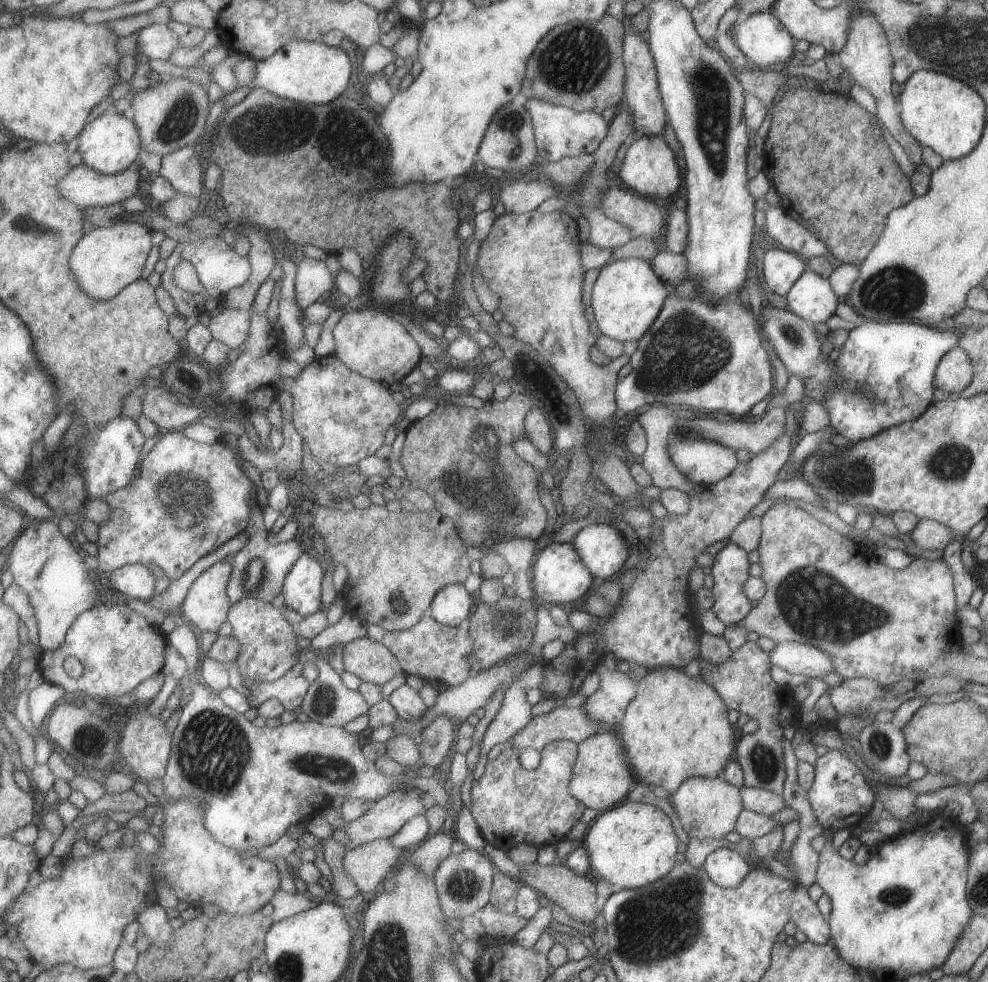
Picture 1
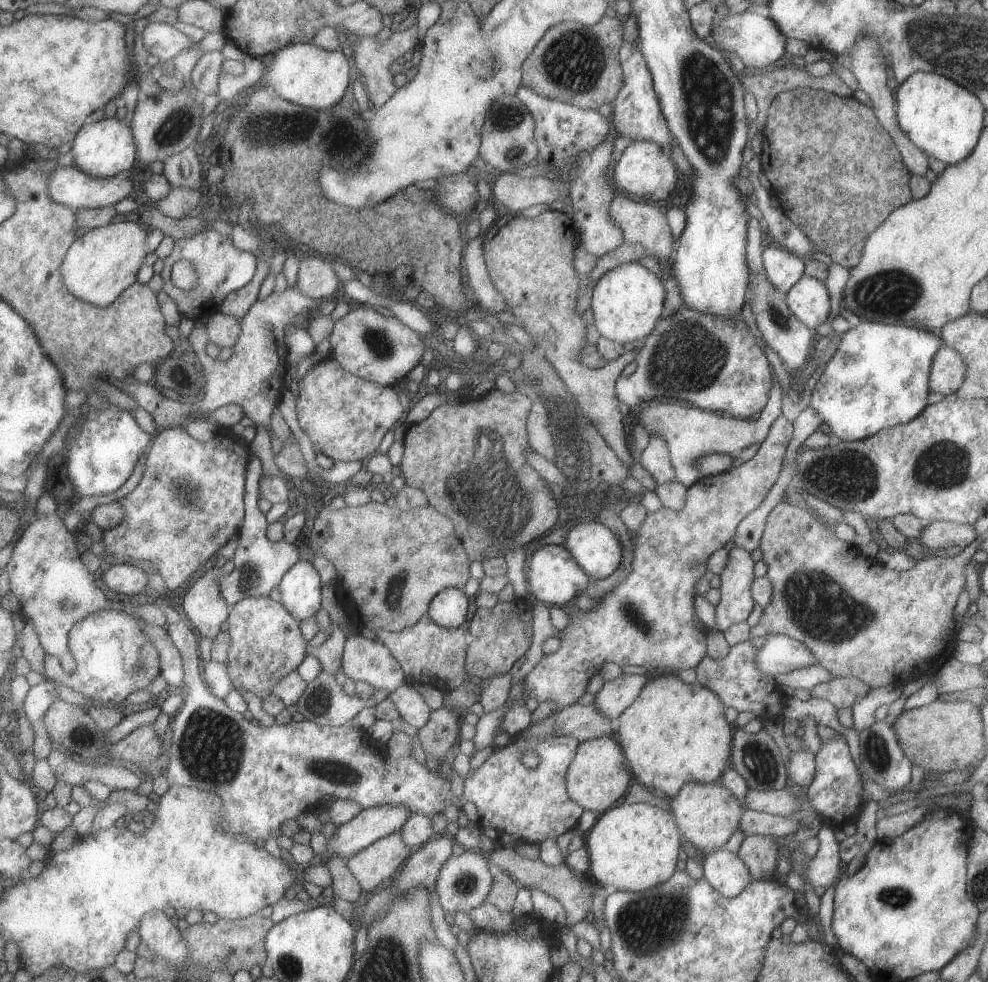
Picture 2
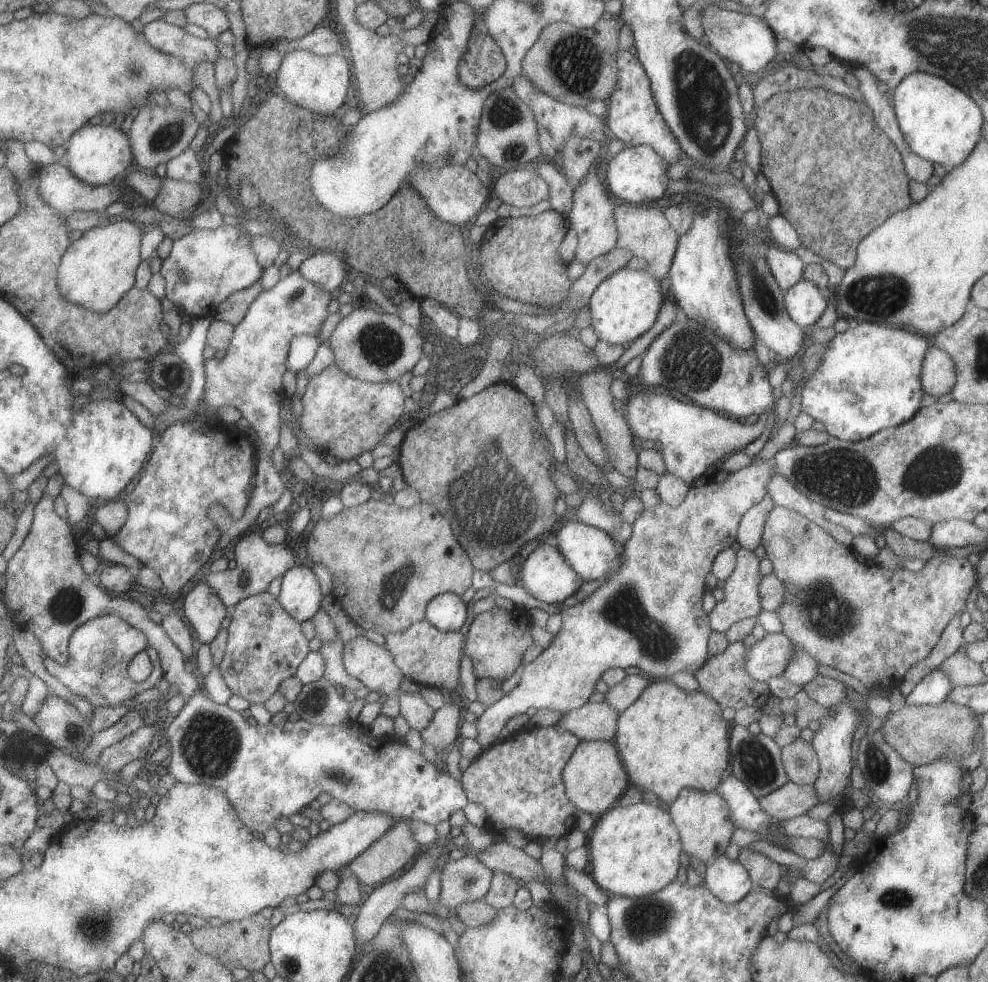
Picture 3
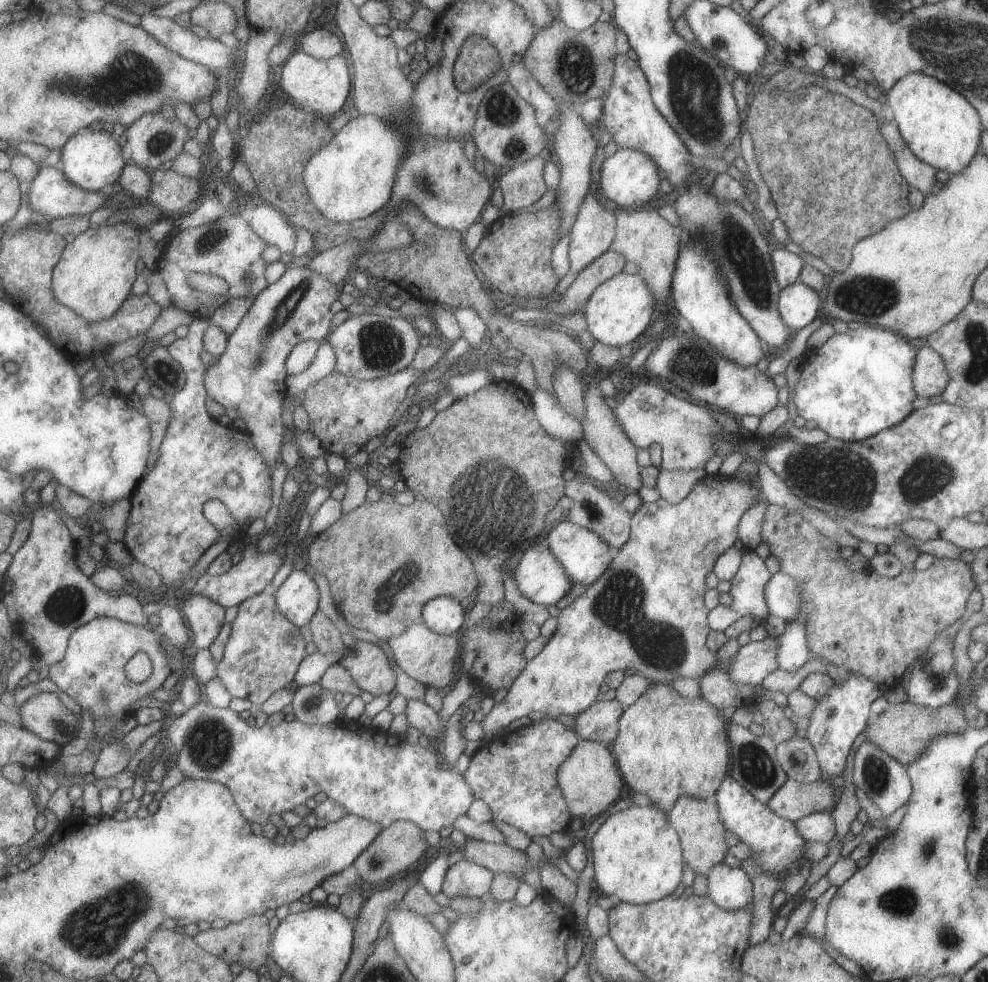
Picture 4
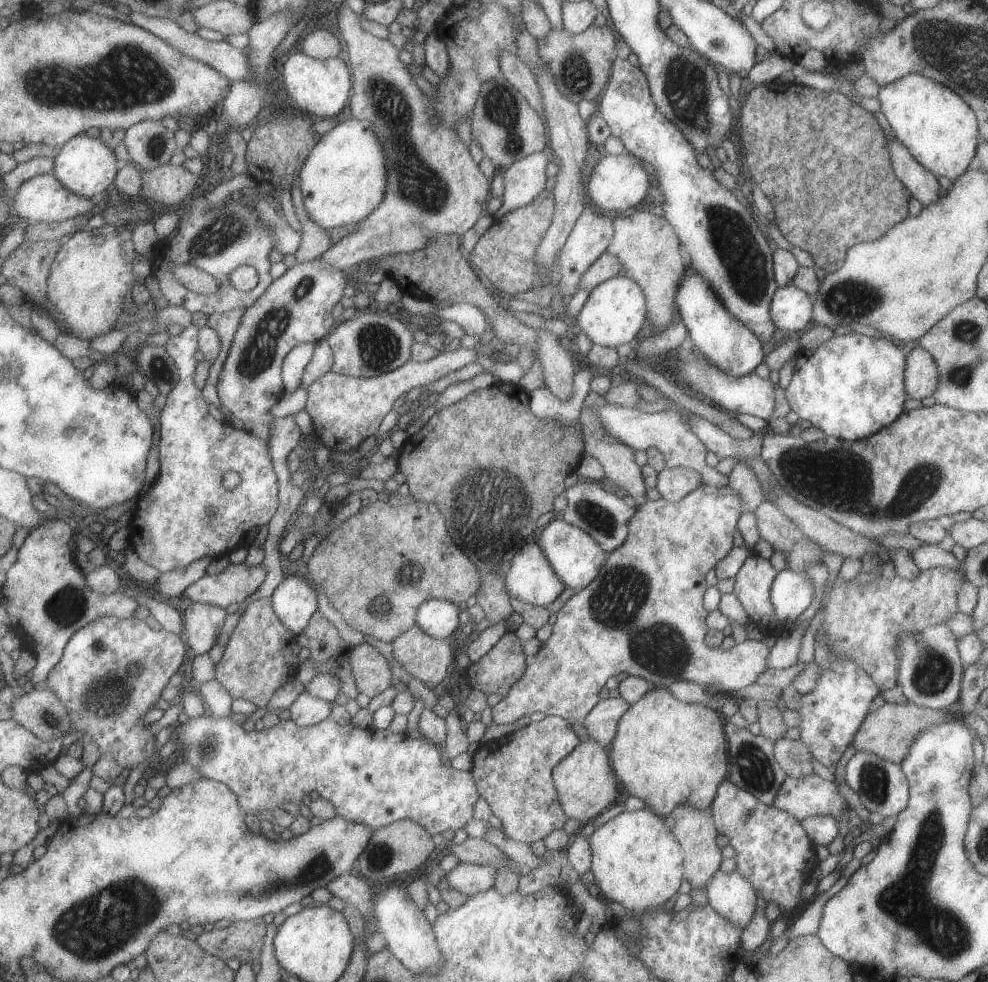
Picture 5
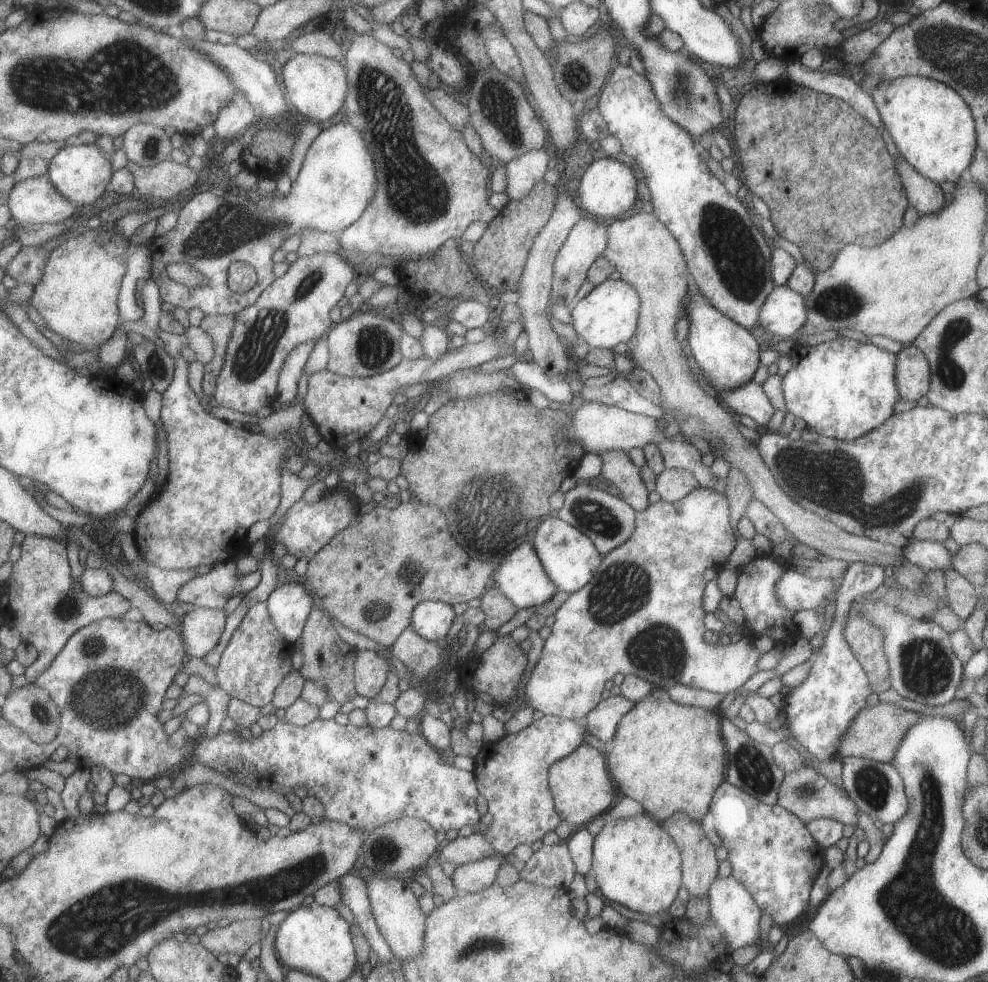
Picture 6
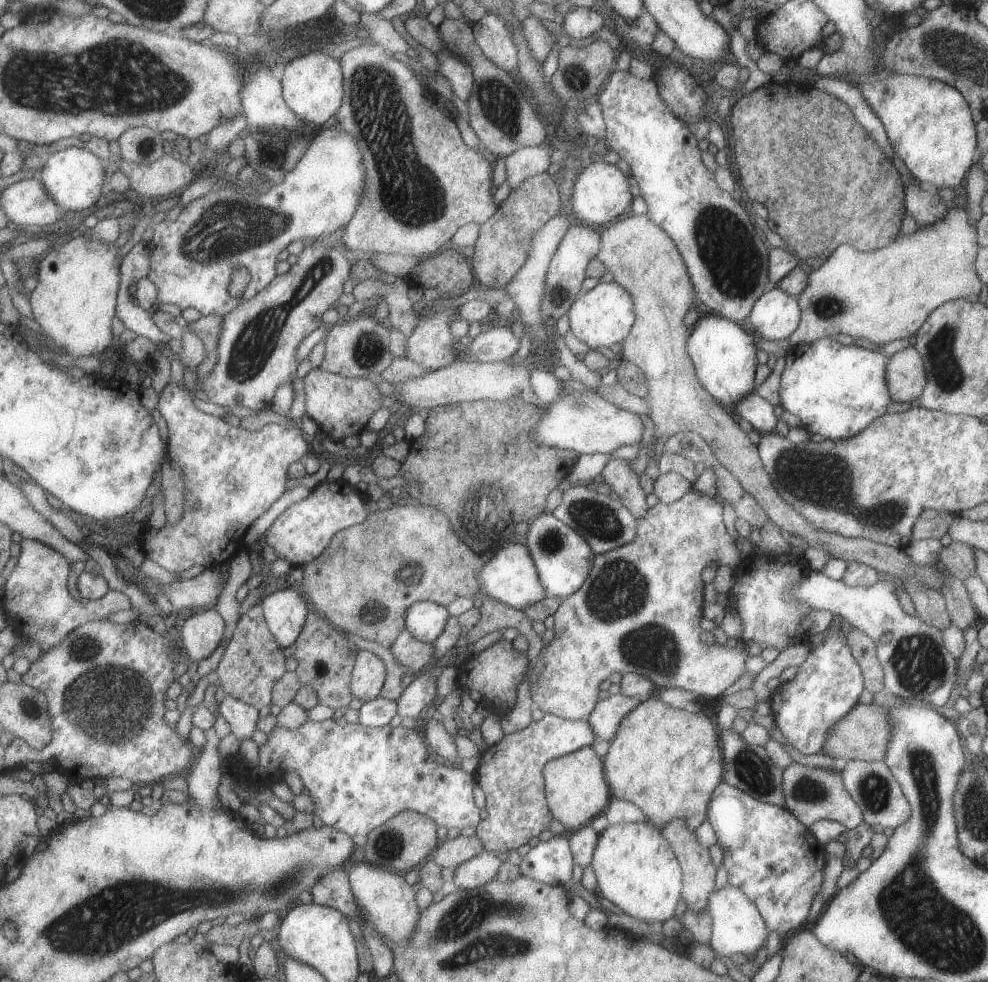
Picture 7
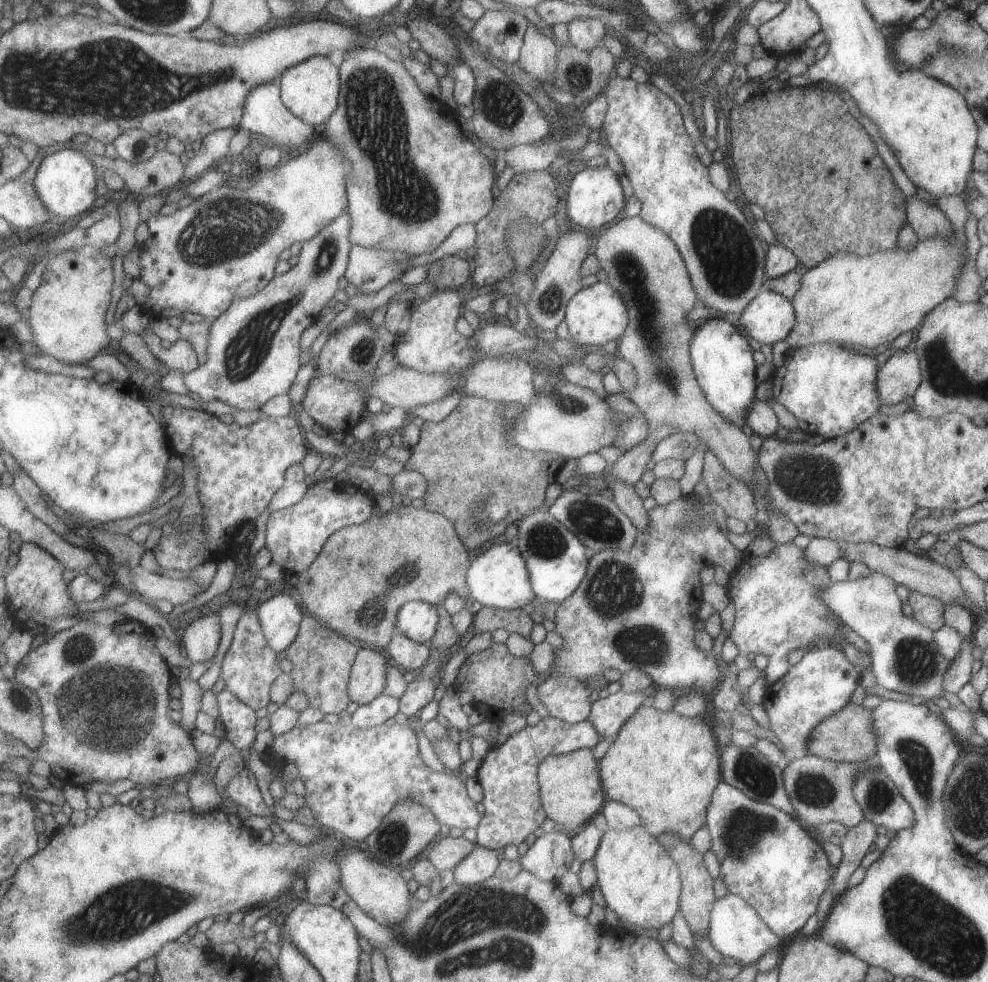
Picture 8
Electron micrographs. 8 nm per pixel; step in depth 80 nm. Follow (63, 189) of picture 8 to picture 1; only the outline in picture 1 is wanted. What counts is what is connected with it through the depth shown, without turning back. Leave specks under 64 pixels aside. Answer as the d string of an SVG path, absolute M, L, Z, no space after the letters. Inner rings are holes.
M123 113L102 114L87 123L79 136L79 142L79 149L84 152L86 164L108 175L127 170L135 161L139 160L140 152L143 150L138 124L133 119L124 116Z

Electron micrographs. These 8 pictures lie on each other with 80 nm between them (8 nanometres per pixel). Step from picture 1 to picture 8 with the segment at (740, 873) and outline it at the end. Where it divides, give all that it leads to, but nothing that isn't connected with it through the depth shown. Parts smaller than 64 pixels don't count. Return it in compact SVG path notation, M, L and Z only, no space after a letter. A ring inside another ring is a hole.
M727 894L723 898L716 898L713 902L708 921L708 937L715 951L723 957L737 960L741 966L757 962L768 950L777 950L779 936L775 936L769 928L759 919L755 910L743 902L743 898L735 894Z

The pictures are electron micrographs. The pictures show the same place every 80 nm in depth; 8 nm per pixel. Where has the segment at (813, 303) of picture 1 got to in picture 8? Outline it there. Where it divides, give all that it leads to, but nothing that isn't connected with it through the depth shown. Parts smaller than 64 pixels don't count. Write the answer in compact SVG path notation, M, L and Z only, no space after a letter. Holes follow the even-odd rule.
M762 289L739 316L743 332L761 345L783 340L795 323L791 301L777 292Z

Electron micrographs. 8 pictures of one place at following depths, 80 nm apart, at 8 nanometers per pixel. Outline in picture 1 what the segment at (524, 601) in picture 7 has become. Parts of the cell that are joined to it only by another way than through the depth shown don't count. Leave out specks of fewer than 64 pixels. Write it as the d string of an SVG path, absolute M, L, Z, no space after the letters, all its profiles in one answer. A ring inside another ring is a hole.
M571 542L549 543L544 549L537 551L531 579L535 599L546 605L567 604L579 598L584 600L597 583Z

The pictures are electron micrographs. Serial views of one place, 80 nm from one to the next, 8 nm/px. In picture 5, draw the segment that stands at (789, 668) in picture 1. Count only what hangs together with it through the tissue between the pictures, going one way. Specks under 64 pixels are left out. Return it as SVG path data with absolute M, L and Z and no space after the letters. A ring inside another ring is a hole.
M699 483L692 491L689 491L683 498L677 502L669 502L663 498L656 501L645 501L643 504L634 507L634 513L628 524L627 538L611 552L607 553L605 564L599 569L595 578L584 586L581 590L576 591L556 612L555 623L552 624L552 631L541 644L539 650L531 659L526 661L526 670L521 678L518 678L515 684L510 686L509 692L493 707L493 718L496 724L511 724L515 719L522 716L529 716L533 712L542 712L544 715L553 715L567 721L581 722L584 716L597 704L599 701L599 690L605 680L617 675L619 672L627 672L629 675L641 677L645 679L651 686L665 687L675 681L691 681L700 684L703 688L715 687L722 692L739 690L745 688L751 683L755 683L757 677L768 668L766 660L770 649L761 641L754 641L745 639L739 644L734 644L729 650L723 650L720 647L710 647L704 641L705 633L708 628L705 626L705 616L707 611L702 603L702 596L704 595L705 581L703 580L705 573L714 568L715 563L723 558L730 550L733 544L733 532L736 529L736 522L741 513L741 499L739 495L727 485L722 487L704 485Z

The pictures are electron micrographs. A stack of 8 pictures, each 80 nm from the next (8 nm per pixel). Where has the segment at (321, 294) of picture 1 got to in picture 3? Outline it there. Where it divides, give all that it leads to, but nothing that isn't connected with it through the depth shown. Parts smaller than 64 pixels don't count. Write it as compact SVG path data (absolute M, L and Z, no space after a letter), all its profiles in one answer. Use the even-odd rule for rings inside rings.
M317 251L315 255L311 255L305 262L301 264L300 270L301 274L307 278L307 280L311 280L313 284L317 284L321 290L325 290L325 292L335 292L337 288L344 285L347 276L347 270L349 267L346 256L350 253L346 253L345 255L341 255L339 252L324 252Z

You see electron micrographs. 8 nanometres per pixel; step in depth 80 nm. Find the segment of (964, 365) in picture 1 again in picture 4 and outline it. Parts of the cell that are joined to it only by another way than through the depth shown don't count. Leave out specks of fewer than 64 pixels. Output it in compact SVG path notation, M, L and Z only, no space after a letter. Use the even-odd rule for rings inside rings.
M928 346L916 351L911 368L911 384L918 398L939 396L947 386L947 372L943 360Z

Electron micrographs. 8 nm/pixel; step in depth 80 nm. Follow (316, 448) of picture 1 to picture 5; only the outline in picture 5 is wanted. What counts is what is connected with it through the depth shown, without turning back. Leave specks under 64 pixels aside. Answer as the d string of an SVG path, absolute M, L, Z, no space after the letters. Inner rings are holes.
M457 348L423 363L409 361L400 369L389 371L378 377L357 378L333 371L325 373L307 389L308 398L305 409L313 422L313 434L331 452L352 454L359 450L359 446L369 436L378 436L385 416L395 408L395 402L401 396L409 394L415 388L435 382L471 362L478 362L478 356L482 355L479 352L480 348Z

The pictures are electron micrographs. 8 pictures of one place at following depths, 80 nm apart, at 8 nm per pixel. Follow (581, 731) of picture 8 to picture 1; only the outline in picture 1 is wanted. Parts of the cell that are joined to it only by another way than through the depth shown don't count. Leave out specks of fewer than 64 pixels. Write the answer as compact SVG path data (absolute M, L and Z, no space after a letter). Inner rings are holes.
M573 741L550 742L540 750L539 764L533 769L525 769L517 762L517 752L505 746L499 756L481 768L484 775L473 781L470 809L489 844L502 846L507 840L511 844L515 840L538 848L555 846L565 839L584 810L568 791L577 744Z

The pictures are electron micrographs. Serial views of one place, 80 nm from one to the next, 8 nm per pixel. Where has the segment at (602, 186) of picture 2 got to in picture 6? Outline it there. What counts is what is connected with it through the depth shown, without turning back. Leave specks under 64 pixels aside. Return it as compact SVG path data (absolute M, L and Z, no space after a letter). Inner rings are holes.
M583 214L582 218L579 218L567 238L563 242L561 248L557 252L555 259L553 260L553 271L551 278L551 289L548 306L551 306L553 302L560 303L570 312L571 308L575 306L575 294L579 287L586 280L586 273L589 266L601 255L601 252L605 249L607 243L607 226L600 220L588 217Z

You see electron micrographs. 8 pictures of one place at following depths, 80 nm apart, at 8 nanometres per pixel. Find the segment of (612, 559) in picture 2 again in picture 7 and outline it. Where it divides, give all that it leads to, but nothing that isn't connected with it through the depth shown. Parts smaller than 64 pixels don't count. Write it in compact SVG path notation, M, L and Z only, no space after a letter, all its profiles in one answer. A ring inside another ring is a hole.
M550 513L539 514L539 518L529 522L523 546L527 547L527 552L531 555L546 597L562 601L574 594L591 570L594 554L589 544Z

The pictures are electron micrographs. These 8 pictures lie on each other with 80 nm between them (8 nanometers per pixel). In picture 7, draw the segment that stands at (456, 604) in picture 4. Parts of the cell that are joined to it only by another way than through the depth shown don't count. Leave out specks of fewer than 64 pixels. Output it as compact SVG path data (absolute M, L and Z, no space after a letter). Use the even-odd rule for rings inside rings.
M420 601L407 610L405 628L421 642L433 643L447 628L449 608L431 601Z

